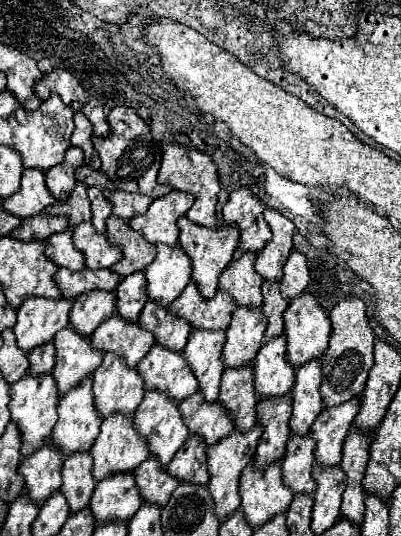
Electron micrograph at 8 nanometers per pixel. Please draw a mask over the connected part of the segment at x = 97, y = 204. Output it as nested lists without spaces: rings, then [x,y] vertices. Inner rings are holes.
[[[88,187],[88,197],[92,201],[92,223],[94,223],[94,229],[104,233],[106,217],[112,213],[112,203],[96,187]]]

